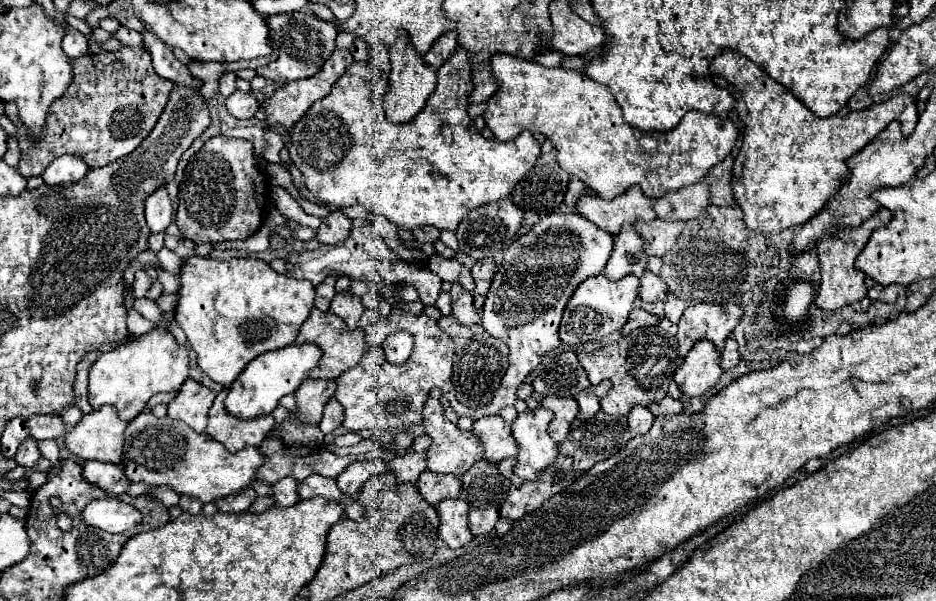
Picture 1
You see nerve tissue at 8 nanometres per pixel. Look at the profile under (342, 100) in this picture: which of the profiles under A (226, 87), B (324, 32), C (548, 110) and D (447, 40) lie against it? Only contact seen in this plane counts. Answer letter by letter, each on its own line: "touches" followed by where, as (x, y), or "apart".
A: apart
B: apart
C: touches (514, 138)
D: touches (447, 59)

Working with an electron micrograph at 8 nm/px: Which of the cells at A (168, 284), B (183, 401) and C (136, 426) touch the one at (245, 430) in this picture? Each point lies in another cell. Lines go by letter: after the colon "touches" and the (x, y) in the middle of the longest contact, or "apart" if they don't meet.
A: apart
B: touches (208, 412)
C: touches (224, 445)

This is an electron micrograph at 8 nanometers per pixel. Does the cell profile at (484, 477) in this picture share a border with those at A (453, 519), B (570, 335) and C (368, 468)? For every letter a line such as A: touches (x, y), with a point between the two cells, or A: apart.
A: touches (465, 501)
B: apart
C: apart

